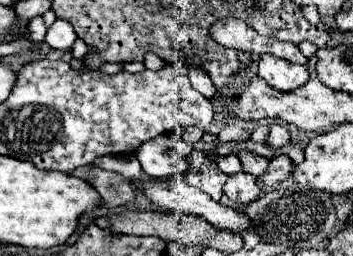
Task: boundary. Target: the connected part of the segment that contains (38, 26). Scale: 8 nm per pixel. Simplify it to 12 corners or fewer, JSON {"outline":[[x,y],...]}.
{"outline":[[42,16],[31,20],[31,42],[45,42],[47,27]]}

